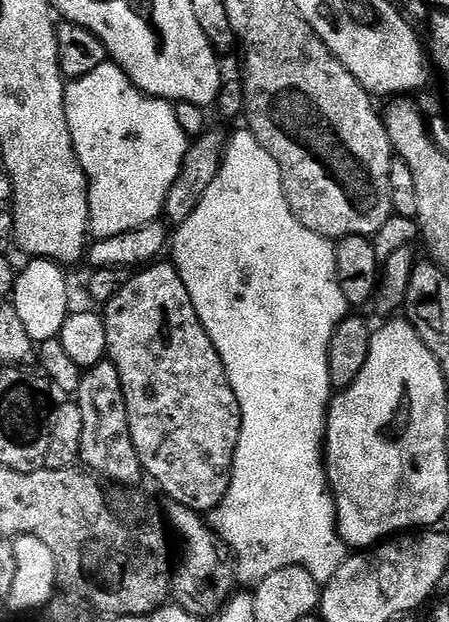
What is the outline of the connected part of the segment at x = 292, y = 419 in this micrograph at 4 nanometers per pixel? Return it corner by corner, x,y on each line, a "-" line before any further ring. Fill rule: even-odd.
241,128
234,138
228,139
225,148
225,159
221,161
219,172
209,186
209,193
197,220
180,223
176,227
177,235
172,235
171,261
176,266
179,276
191,298
191,304
213,341
213,347
225,365
231,388
239,400
241,409
241,435
239,444
235,448
233,457
233,475
231,484
227,488
227,496
218,504
217,509
208,515
207,522
214,535
233,553
233,562
237,565
237,574
245,582
256,584
263,581
271,572
279,572
279,568
288,566
301,566
319,584
324,584
335,576
335,572
345,563
347,547
337,532
337,504
329,489
329,479
325,473
325,427
329,420
329,403
334,393
329,383
329,345
335,328
350,313
349,301
343,296
341,281
337,278
337,265
335,264
335,246
322,234
316,234
301,225
285,200
285,186
281,182
281,169
277,159
263,149
259,140
248,129

